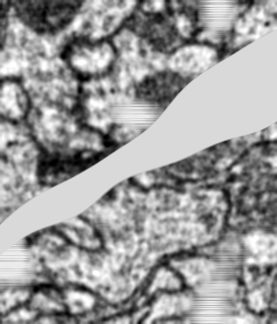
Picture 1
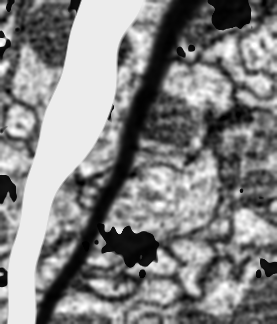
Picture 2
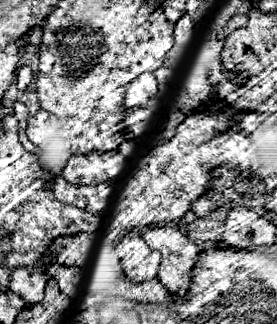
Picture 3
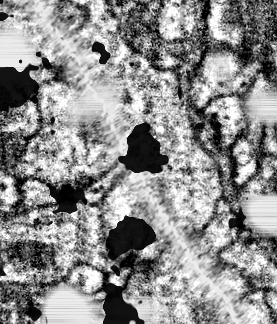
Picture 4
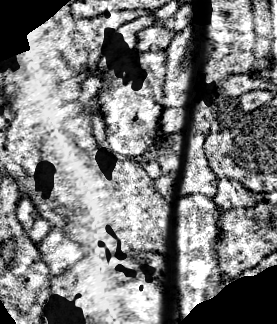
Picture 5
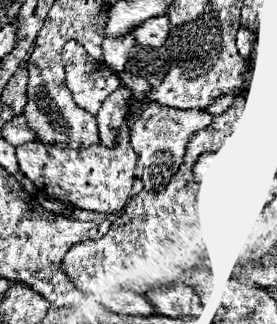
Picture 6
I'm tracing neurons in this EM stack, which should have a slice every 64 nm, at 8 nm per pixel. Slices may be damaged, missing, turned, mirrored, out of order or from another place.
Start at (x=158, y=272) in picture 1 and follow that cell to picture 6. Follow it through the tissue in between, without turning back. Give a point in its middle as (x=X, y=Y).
(x=174, y=304)

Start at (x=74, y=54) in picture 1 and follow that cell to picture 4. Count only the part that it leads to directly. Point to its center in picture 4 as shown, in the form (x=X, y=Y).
(x=35, y=192)

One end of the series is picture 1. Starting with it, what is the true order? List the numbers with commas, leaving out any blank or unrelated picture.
1, 2, 3, 4, 5, 6

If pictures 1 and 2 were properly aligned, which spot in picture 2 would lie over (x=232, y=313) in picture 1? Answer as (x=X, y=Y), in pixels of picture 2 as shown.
(x=208, y=289)

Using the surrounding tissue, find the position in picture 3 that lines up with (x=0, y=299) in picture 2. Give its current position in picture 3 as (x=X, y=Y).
(x=22, y=309)

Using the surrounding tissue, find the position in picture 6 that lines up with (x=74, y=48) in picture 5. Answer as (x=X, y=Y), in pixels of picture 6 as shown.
(x=5, y=201)

